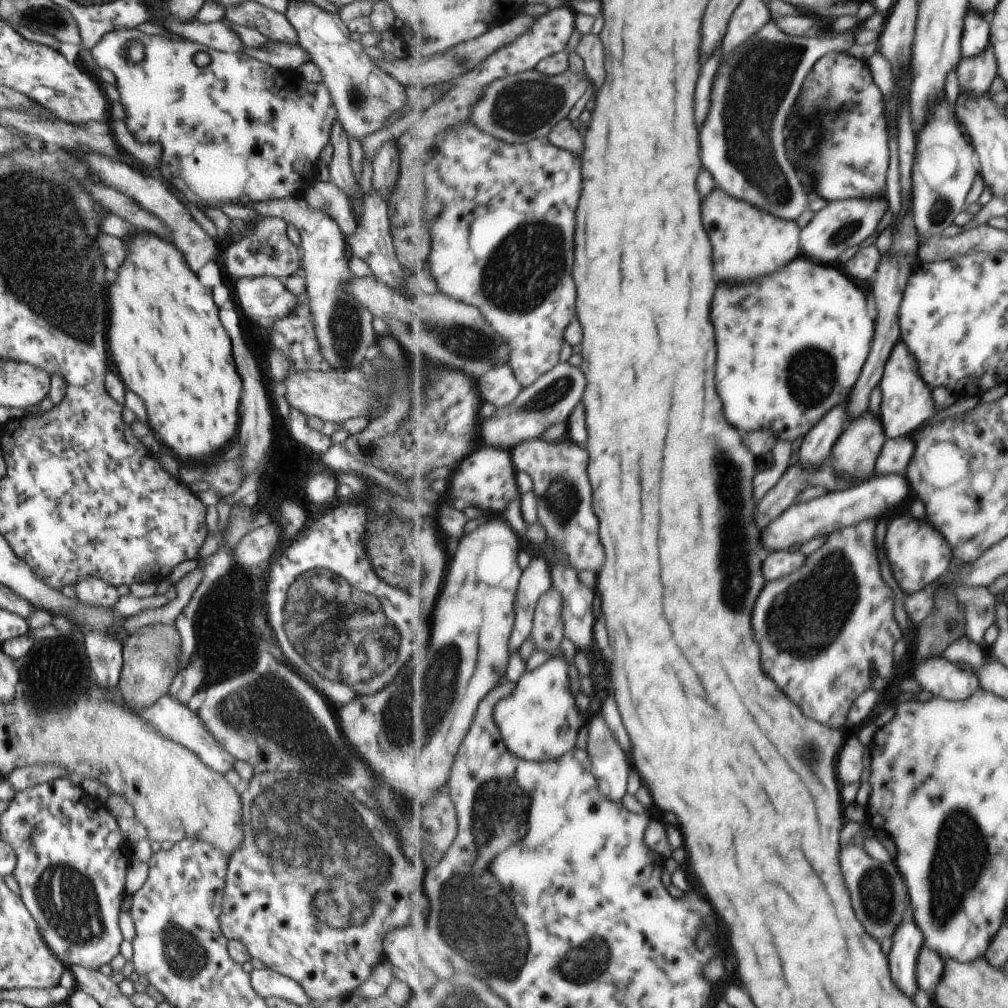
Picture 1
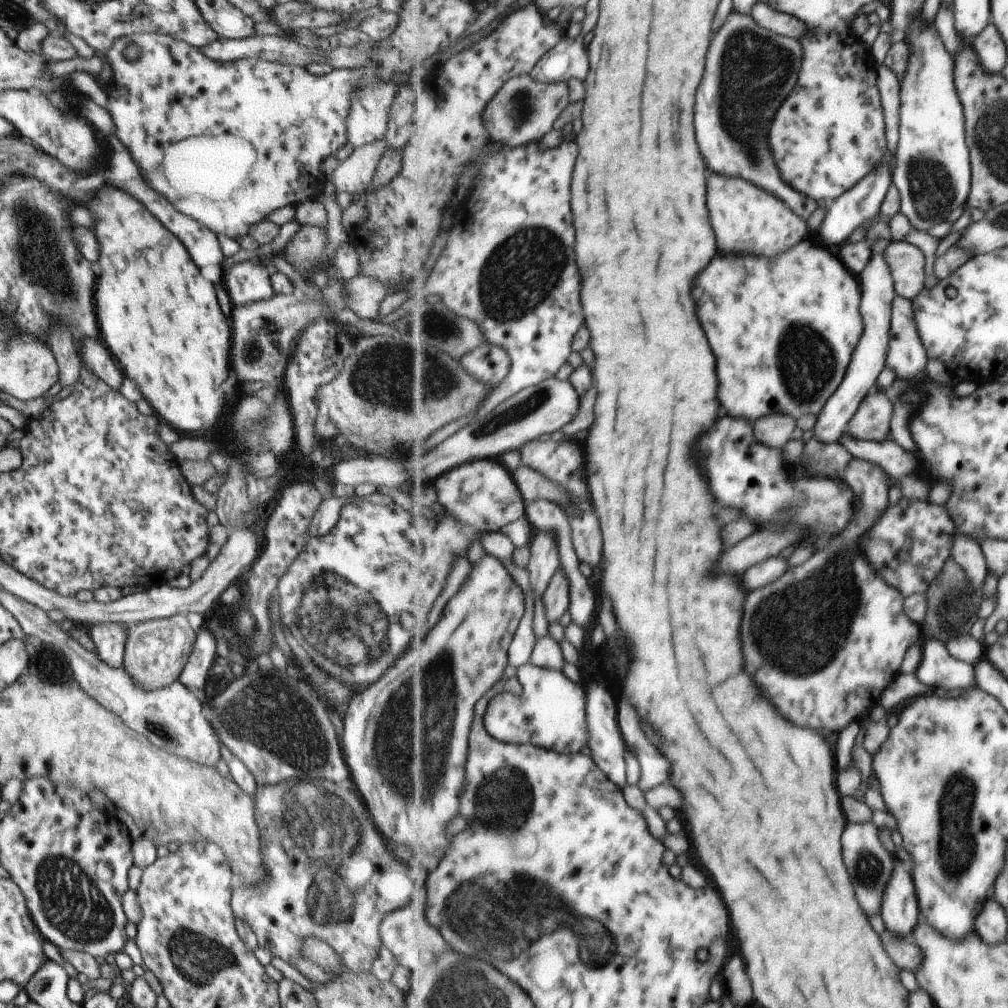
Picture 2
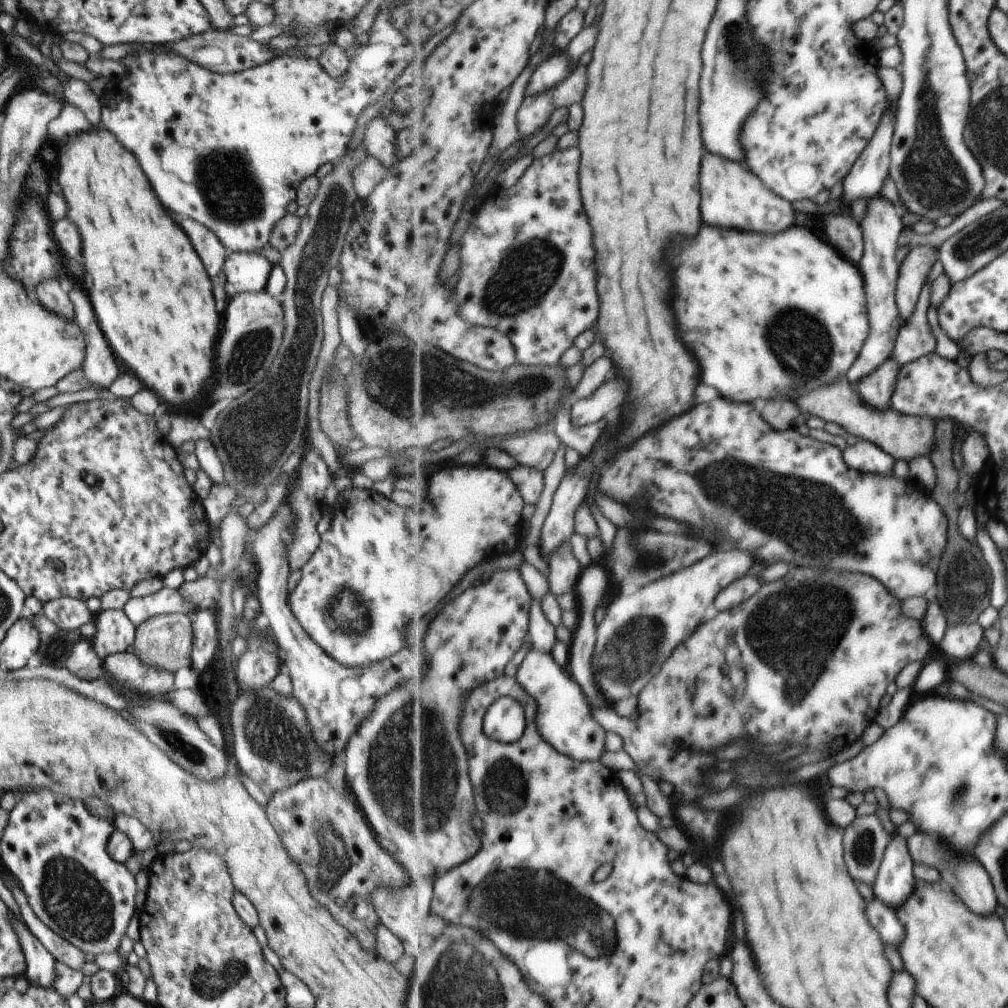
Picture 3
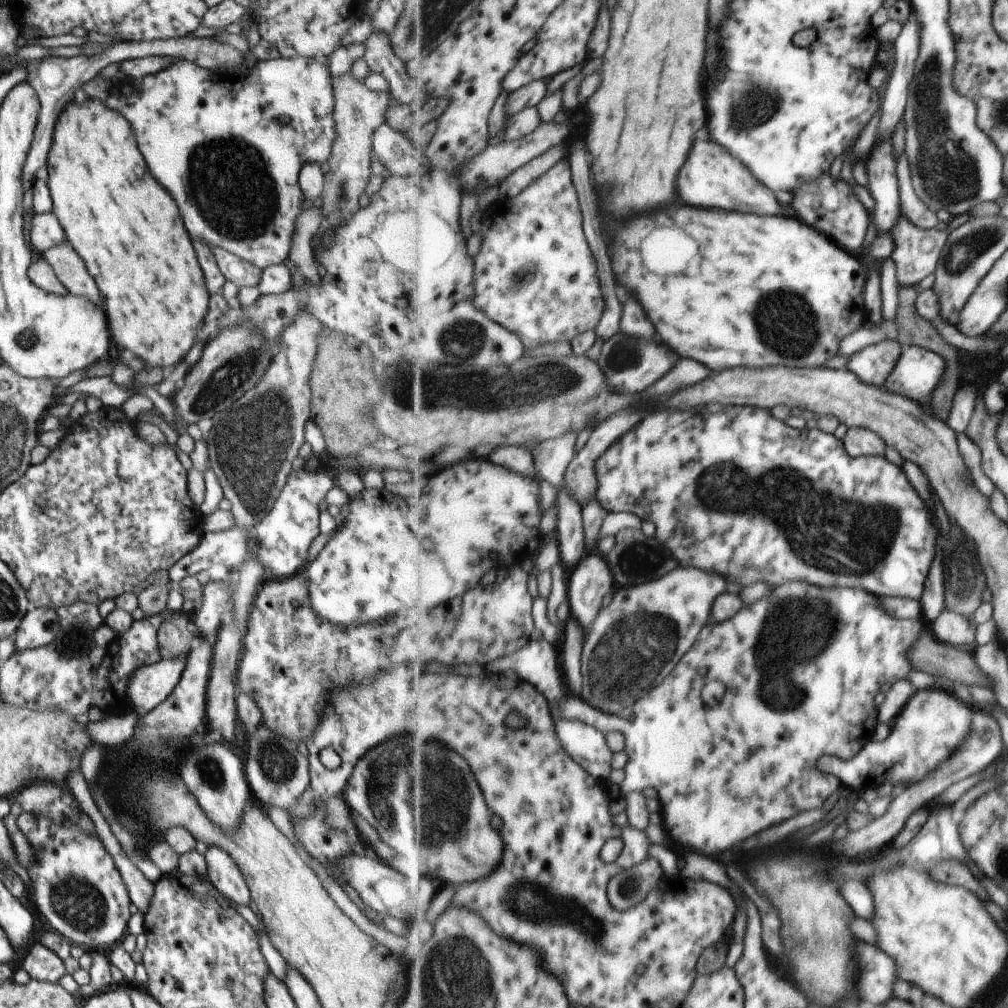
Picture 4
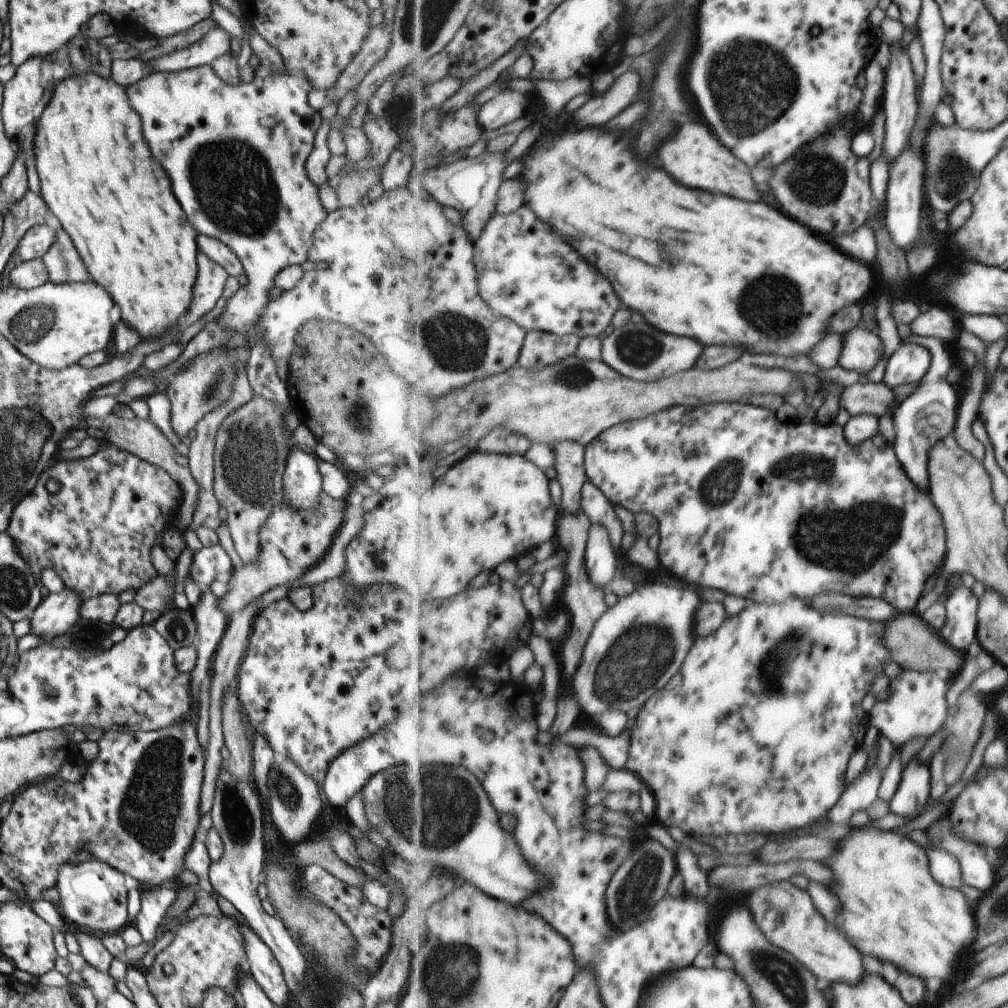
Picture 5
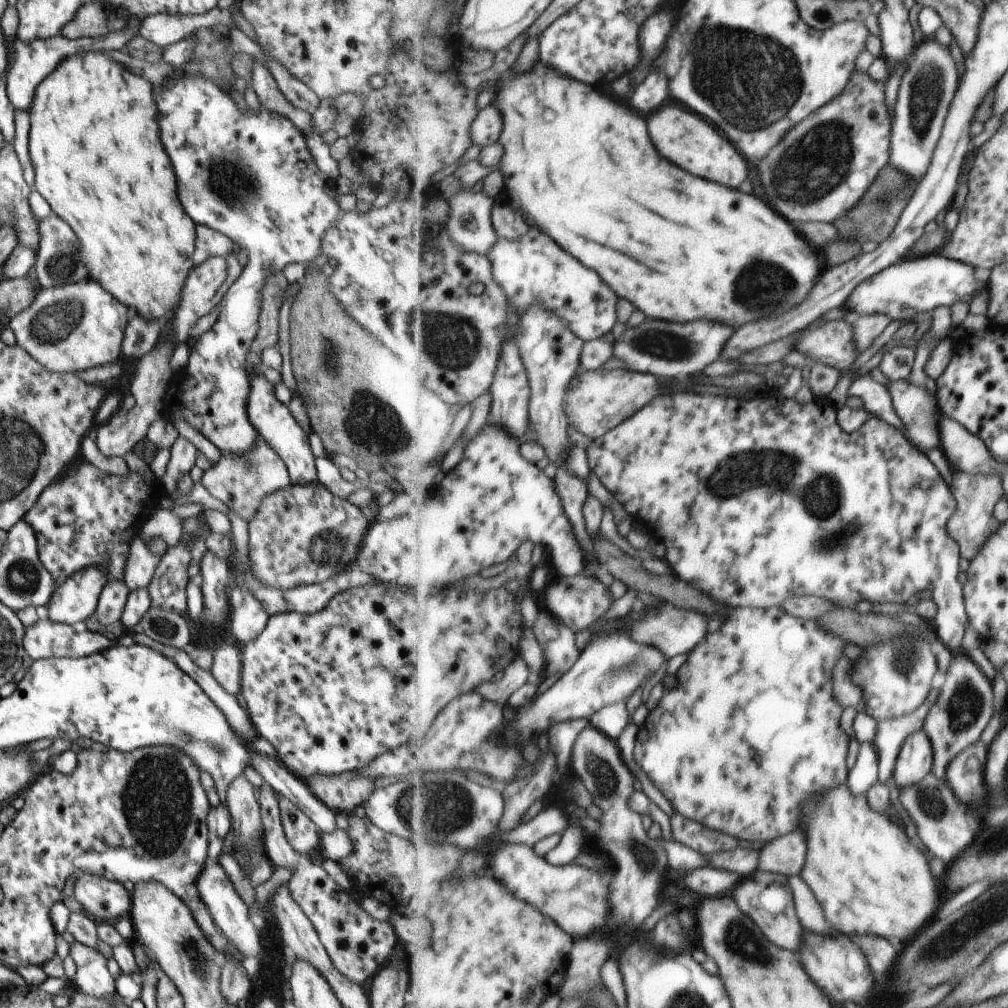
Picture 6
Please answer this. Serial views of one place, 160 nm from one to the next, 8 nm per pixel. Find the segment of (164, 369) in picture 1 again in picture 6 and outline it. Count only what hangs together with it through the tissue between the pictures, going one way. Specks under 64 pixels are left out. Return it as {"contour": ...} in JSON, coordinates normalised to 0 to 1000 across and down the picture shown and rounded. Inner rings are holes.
{"contour":[[[84,49],[84,52],[72,53],[71,55],[62,58],[57,65],[47,74],[41,81],[35,86],[34,94],[32,97],[32,102],[28,107],[28,116],[30,121],[30,128],[28,131],[28,154],[30,157],[30,162],[34,171],[34,180],[32,183],[33,188],[37,189],[37,192],[41,193],[41,196],[51,204],[51,208],[68,222],[68,226],[72,228],[74,236],[76,236],[76,244],[78,244],[78,250],[82,252],[82,258],[84,258],[84,264],[86,264],[87,270],[92,270],[94,276],[100,280],[100,284],[104,284],[104,288],[112,288],[112,294],[114,292],[120,292],[120,300],[130,300],[132,298],[138,298],[138,304],[134,308],[140,308],[140,312],[148,312],[148,315],[156,315],[156,312],[164,312],[164,308],[168,308],[168,304],[172,304],[172,300],[176,300],[178,296],[178,290],[180,290],[180,284],[182,280],[187,275],[188,271],[188,268],[190,268],[191,260],[189,260],[189,252],[191,252],[191,240],[193,240],[193,224],[189,220],[189,216],[182,210],[178,198],[176,198],[176,192],[174,192],[174,175],[172,175],[172,167],[168,163],[168,157],[158,141],[158,128],[157,128],[157,107],[155,106],[155,101],[153,100],[153,89],[154,85],[150,83],[145,77],[142,77],[140,74],[135,74],[126,68],[123,68],[116,61],[113,61],[110,57],[107,57],[101,51],[88,51]]]}

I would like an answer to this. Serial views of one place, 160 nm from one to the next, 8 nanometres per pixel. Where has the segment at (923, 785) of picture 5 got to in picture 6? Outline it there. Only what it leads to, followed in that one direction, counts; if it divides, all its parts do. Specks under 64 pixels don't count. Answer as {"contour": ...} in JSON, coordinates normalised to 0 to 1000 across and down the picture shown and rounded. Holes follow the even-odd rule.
{"contour":[[[916,722],[900,731],[890,751],[887,774],[890,782],[912,778],[926,764],[926,739]]]}

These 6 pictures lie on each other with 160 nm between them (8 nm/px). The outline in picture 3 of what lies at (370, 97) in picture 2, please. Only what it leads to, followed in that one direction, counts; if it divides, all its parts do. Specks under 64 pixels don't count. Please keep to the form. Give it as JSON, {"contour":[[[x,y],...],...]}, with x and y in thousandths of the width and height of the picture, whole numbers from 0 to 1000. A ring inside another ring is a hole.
{"contour":[[[376,114],[362,124],[359,143],[364,153],[368,154],[382,169],[395,159],[393,152],[393,130]]]}

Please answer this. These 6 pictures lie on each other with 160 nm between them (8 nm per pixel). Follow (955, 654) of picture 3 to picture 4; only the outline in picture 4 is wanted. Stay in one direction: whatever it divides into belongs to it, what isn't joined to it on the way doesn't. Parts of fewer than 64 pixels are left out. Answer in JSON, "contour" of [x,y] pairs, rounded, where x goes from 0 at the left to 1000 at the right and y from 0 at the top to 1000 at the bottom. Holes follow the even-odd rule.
{"contour":[[[938,603],[921,622],[934,637],[945,641],[963,641],[968,636],[970,620],[963,613]]]}

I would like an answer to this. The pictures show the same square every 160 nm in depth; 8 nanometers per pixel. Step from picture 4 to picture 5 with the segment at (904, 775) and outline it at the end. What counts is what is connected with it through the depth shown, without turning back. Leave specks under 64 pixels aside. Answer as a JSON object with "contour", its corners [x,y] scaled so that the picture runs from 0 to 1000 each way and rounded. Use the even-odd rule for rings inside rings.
{"contour":[[[898,664],[896,671],[888,677],[888,688],[886,688],[886,677],[884,677],[882,694],[868,698],[868,702],[864,704],[864,718],[868,718],[886,738],[900,738],[912,726],[930,726],[941,714],[939,685],[941,685],[941,677],[933,666],[911,667]]]}

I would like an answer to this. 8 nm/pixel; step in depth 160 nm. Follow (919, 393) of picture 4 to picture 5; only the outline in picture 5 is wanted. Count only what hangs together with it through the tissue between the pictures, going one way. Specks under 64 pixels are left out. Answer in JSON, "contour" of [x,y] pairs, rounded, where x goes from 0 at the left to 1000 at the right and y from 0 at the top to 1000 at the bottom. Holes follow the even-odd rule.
{"contour":[[[898,338],[883,353],[876,379],[883,384],[904,381],[913,377],[925,365],[924,349],[906,339]]]}

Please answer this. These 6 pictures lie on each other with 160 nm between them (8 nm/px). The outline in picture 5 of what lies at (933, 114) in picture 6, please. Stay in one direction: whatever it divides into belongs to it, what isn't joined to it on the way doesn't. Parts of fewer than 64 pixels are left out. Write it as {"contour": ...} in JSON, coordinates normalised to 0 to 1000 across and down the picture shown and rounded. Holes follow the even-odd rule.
{"contour":[[[907,141],[900,142],[900,145],[887,157],[887,160],[882,165],[882,178],[879,189],[879,219],[881,220],[882,228],[885,230],[885,237],[895,246],[904,248],[906,242],[910,242],[912,238],[912,220],[914,220],[914,206],[916,206],[916,190],[919,185],[919,153],[916,149],[911,148]]]}

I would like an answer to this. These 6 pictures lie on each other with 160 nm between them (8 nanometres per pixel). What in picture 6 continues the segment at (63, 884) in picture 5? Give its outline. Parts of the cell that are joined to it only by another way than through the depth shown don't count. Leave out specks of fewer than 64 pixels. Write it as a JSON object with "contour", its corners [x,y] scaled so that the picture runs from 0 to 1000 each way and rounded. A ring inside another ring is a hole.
{"contour":[[[81,867],[73,873],[72,889],[93,915],[112,916],[115,911],[128,907],[129,886],[114,874]]]}

